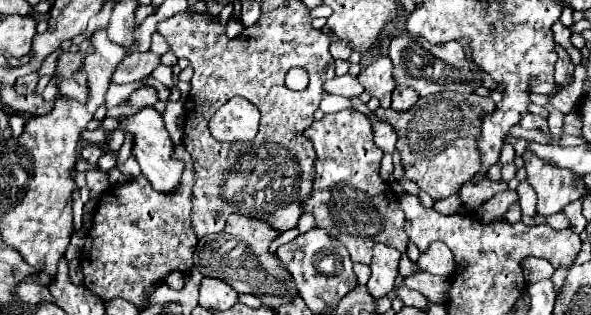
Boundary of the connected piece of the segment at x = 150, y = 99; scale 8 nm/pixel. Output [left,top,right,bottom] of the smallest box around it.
[107,85,159,117]

